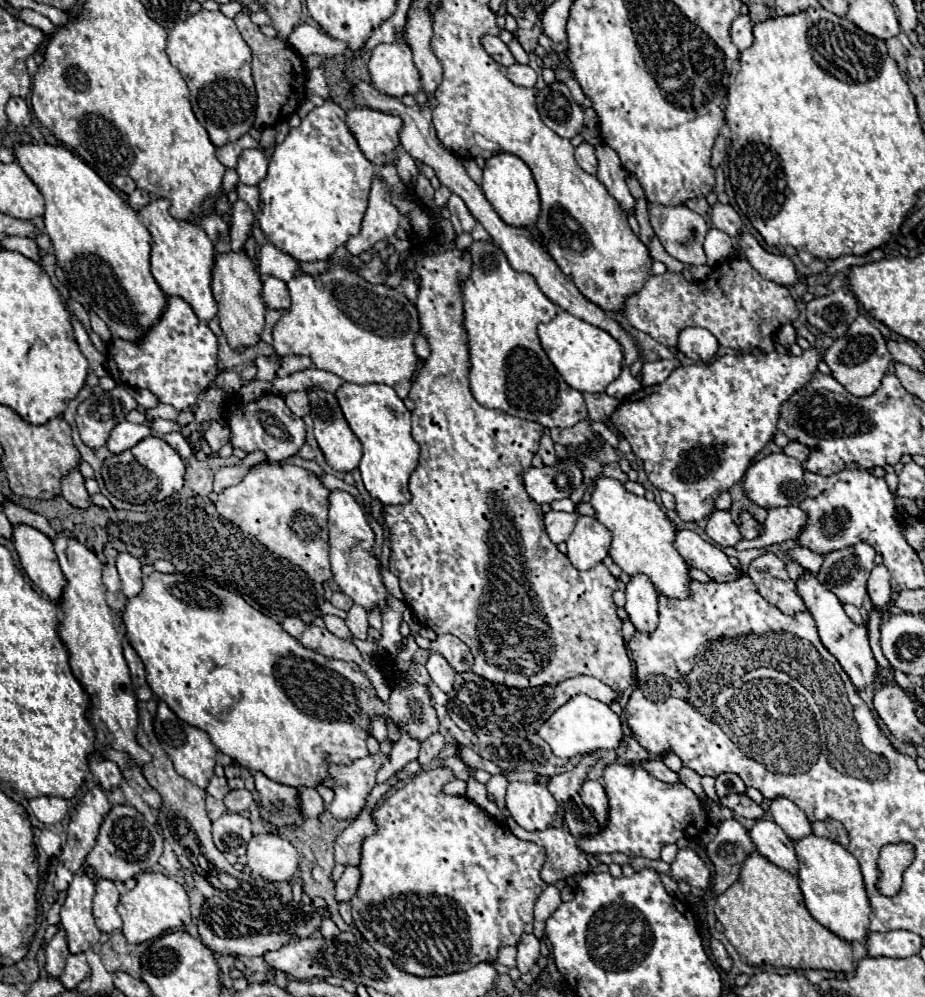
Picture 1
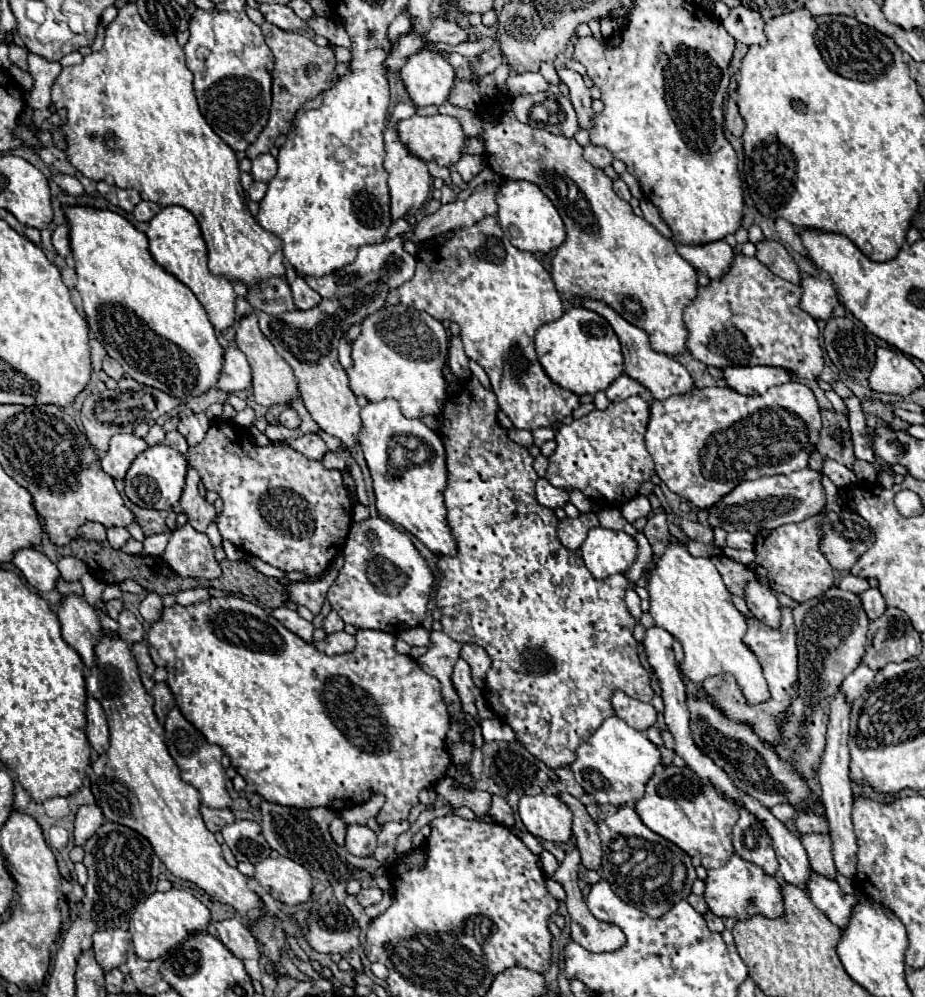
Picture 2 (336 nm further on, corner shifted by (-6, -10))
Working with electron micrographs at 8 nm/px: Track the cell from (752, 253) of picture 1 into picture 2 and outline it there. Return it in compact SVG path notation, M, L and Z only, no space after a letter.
M804 278L802 280L802 300L800 308L806 310L816 320L830 320L834 314L834 308L838 306L838 294L834 290L834 284L830 280L818 280L818 278Z

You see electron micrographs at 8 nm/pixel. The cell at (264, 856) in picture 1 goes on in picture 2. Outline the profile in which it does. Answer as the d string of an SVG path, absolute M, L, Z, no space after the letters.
M270 856L256 864L254 878L274 898L288 906L308 902L312 896L312 876L302 866L284 856Z

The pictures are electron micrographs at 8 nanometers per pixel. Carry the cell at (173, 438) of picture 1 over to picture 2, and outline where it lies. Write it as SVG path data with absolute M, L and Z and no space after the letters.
M174 430L174 432L166 432L164 444L170 446L170 448L176 448L176 450L182 452L182 454L186 454L186 450L188 450L188 444L186 444L184 436L182 436L180 432L176 432L176 430Z

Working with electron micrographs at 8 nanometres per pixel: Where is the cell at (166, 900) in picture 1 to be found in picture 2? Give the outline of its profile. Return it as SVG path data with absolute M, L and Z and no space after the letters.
M172 888L168 892L154 892L148 896L130 918L130 934L134 952L142 960L156 960L174 946L178 946L184 938L196 932L206 932L210 924L210 910L190 892Z

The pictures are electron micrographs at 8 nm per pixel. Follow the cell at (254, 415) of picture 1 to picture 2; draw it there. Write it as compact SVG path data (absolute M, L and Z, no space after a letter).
M306 434L306 436L300 436L298 440L286 442L286 444L290 444L292 448L296 448L298 452L302 452L310 460L322 460L324 454L328 452L324 440L320 436L316 436L316 434Z

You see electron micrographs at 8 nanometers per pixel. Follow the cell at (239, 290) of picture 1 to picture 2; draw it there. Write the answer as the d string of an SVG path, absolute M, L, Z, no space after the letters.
M252 312L246 318L242 318L238 322L238 330L236 330L236 346L246 354L250 368L254 372L254 382L252 382L252 390L254 390L254 398L260 406L280 406L280 404L290 404L294 398L300 396L298 390L298 380L294 378L294 370L290 368L290 364L274 350L274 346L270 344L270 340L260 332L258 328L258 316Z

